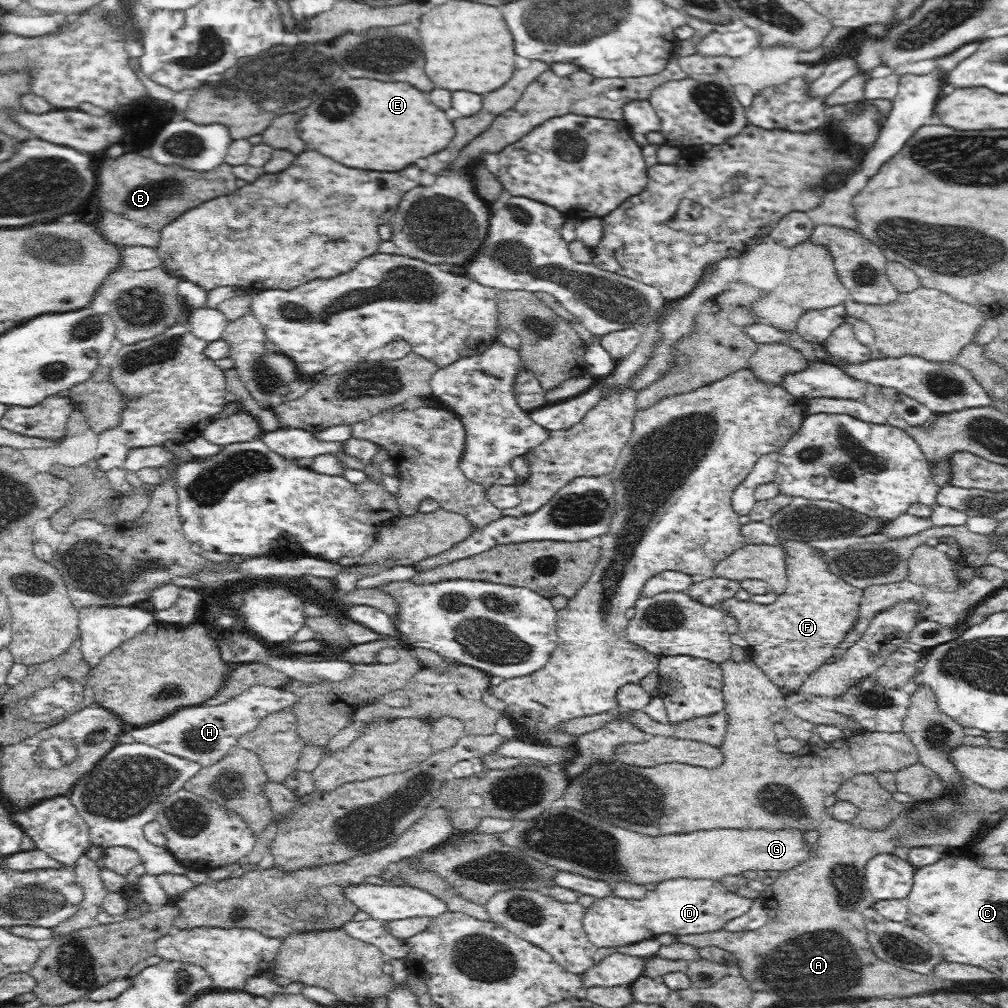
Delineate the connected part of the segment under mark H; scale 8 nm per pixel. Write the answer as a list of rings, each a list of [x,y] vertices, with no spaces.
[[[252,686],[243,694],[218,706],[194,705],[176,712],[150,725],[128,728],[134,741],[151,745],[160,751],[196,762],[200,767],[220,762],[229,752],[240,745],[243,735],[253,731],[263,720],[283,710],[288,710],[298,697],[282,688]]]

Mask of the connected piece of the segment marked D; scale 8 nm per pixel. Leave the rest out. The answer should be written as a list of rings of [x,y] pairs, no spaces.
[[[676,877],[660,881],[654,890],[646,892],[644,898],[628,900],[614,895],[595,898],[594,902],[584,908],[581,924],[587,939],[595,944],[600,953],[611,951],[616,947],[634,944],[646,939],[654,939],[660,934],[687,935],[714,932],[724,928],[732,919],[742,916],[752,906],[752,899],[732,893],[722,883],[710,879],[687,879]]]

